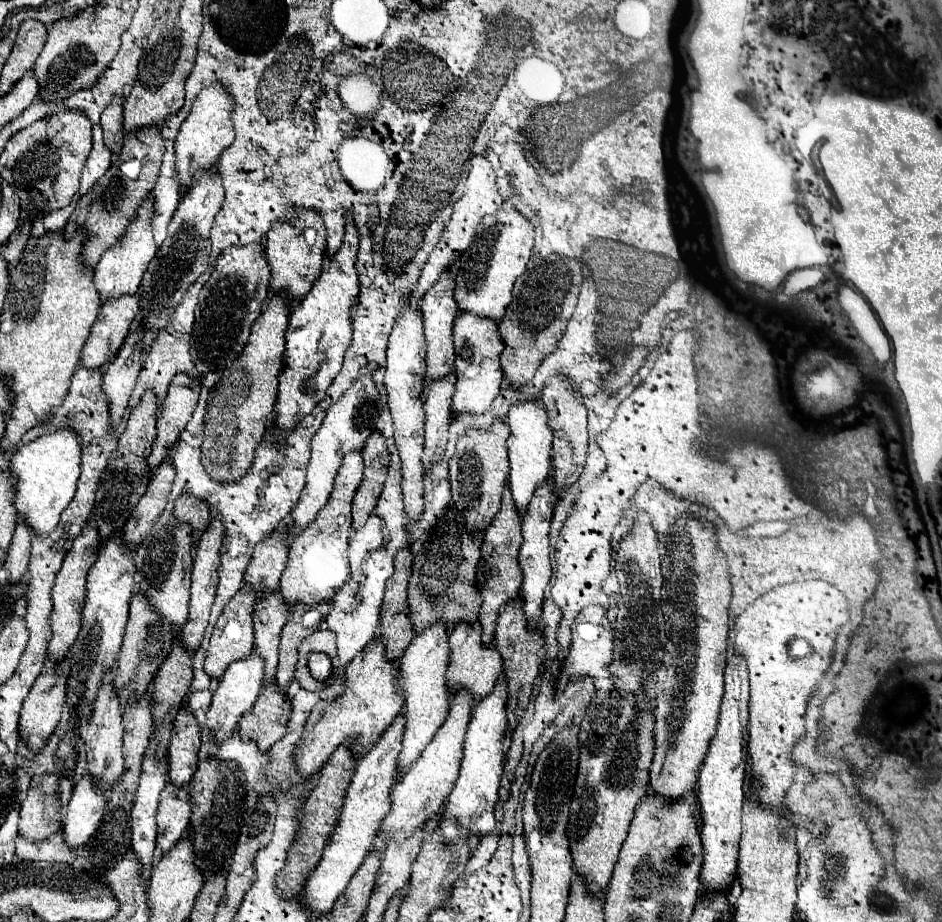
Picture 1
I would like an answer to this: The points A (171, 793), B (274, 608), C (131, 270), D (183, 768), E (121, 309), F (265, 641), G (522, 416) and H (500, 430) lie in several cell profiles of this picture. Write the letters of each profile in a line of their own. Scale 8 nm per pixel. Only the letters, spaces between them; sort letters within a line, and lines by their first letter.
A
B F
C
D
E
G
H

